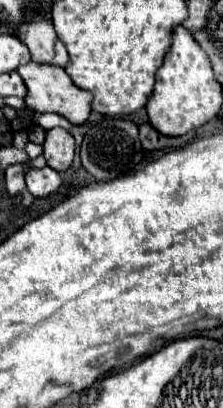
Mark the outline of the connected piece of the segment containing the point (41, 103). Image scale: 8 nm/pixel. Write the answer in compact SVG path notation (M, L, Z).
M30 62L26 66L18 68L18 74L24 78L24 84L28 88L28 96L26 96L26 108L34 110L34 112L56 112L60 116L64 116L68 122L72 122L74 126L82 124L88 116L90 116L90 104L92 104L92 94L88 94L86 90L80 90L72 84L72 80L68 78L68 74L58 68L58 66L44 66L44 64L36 64Z

